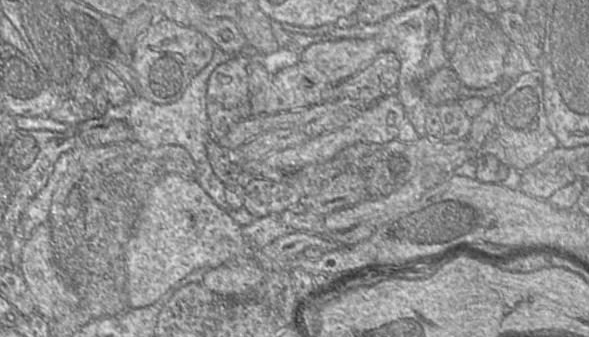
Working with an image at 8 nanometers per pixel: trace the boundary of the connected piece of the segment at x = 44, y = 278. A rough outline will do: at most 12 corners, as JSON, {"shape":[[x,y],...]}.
{"shape":[[48,223],[26,241],[19,266],[47,321],[77,305],[54,263]]}

